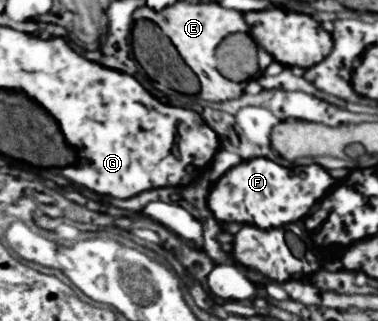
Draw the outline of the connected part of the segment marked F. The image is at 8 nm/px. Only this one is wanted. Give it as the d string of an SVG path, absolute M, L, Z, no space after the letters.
M250 159L232 167L220 181L212 187L208 195L208 207L220 223L248 223L260 229L284 227L288 223L300 221L324 197L338 179L334 179L324 167L300 165L300 167L282 167L270 159Z

